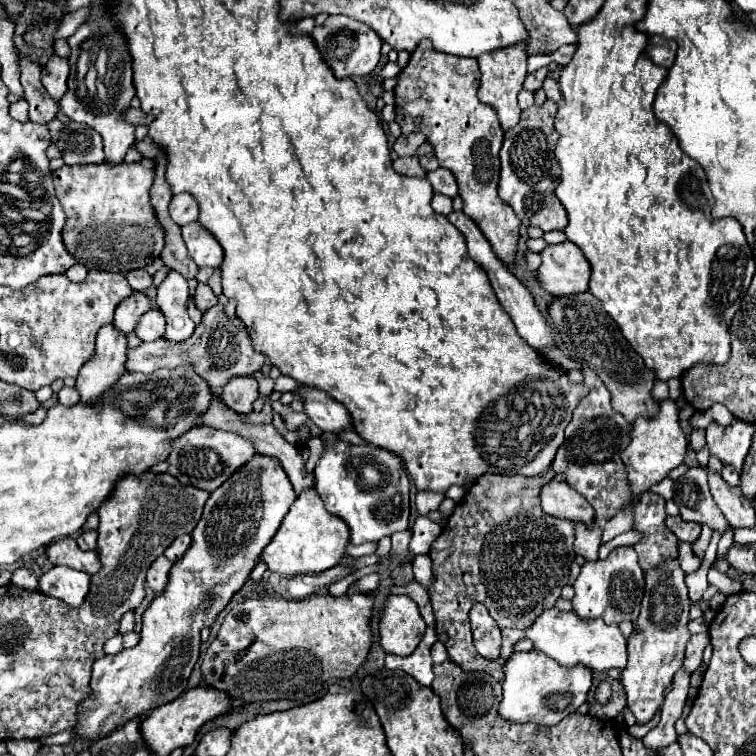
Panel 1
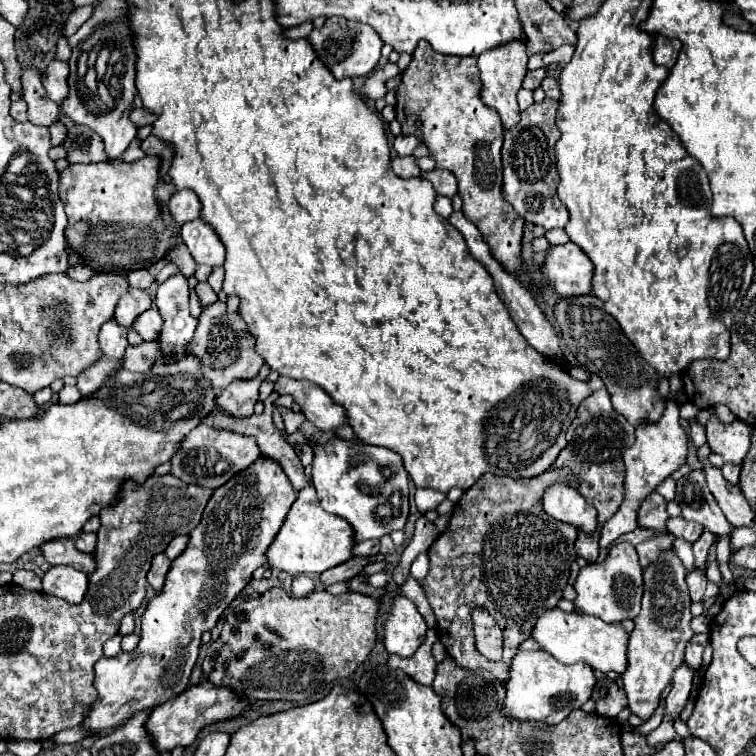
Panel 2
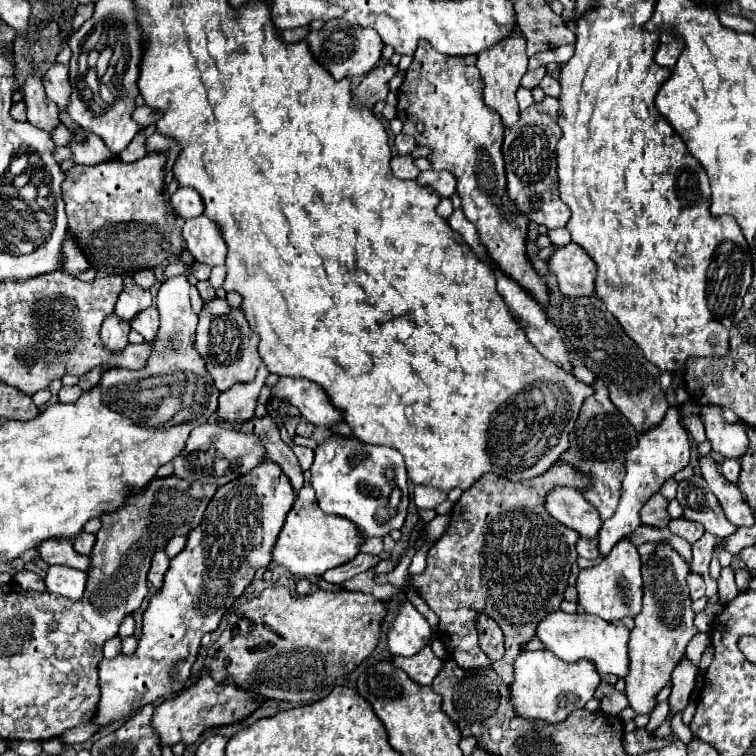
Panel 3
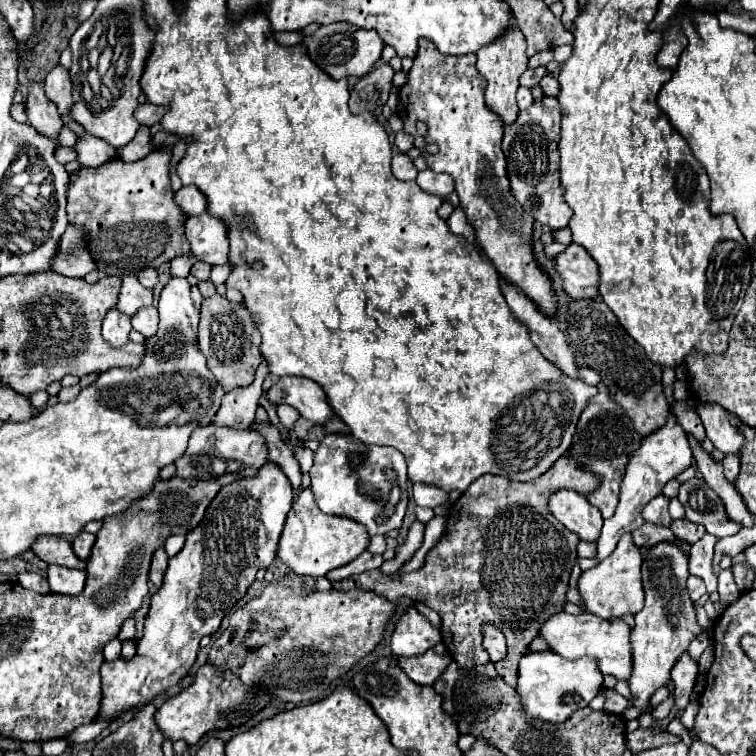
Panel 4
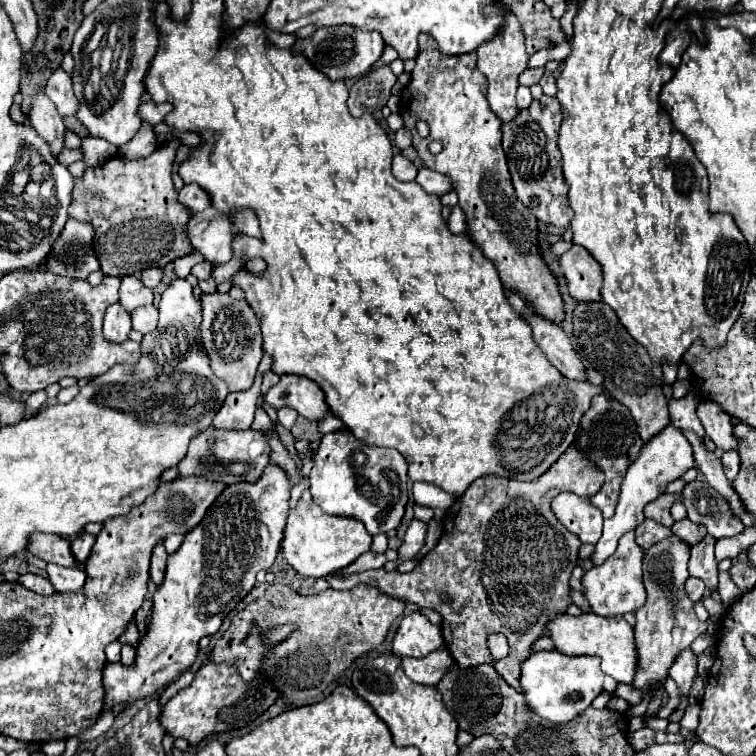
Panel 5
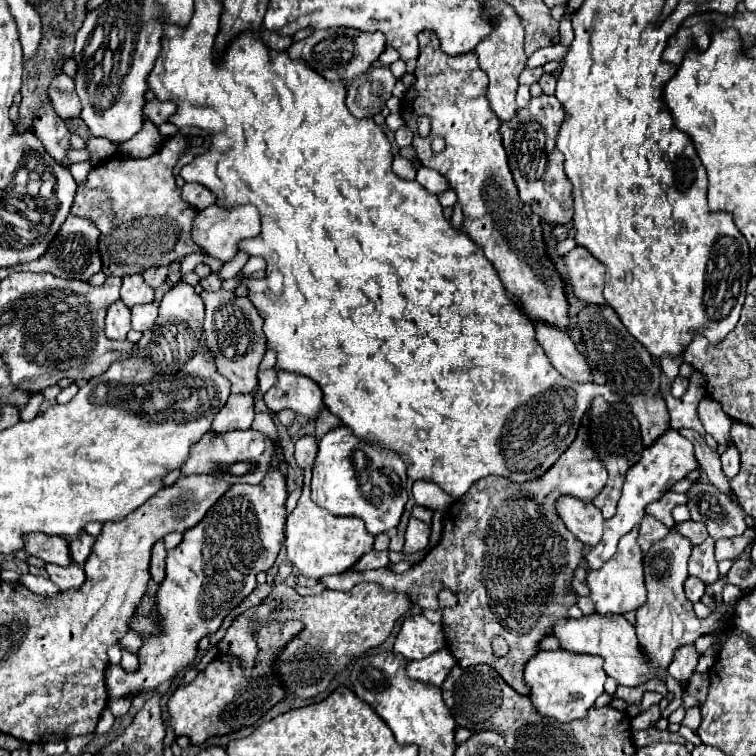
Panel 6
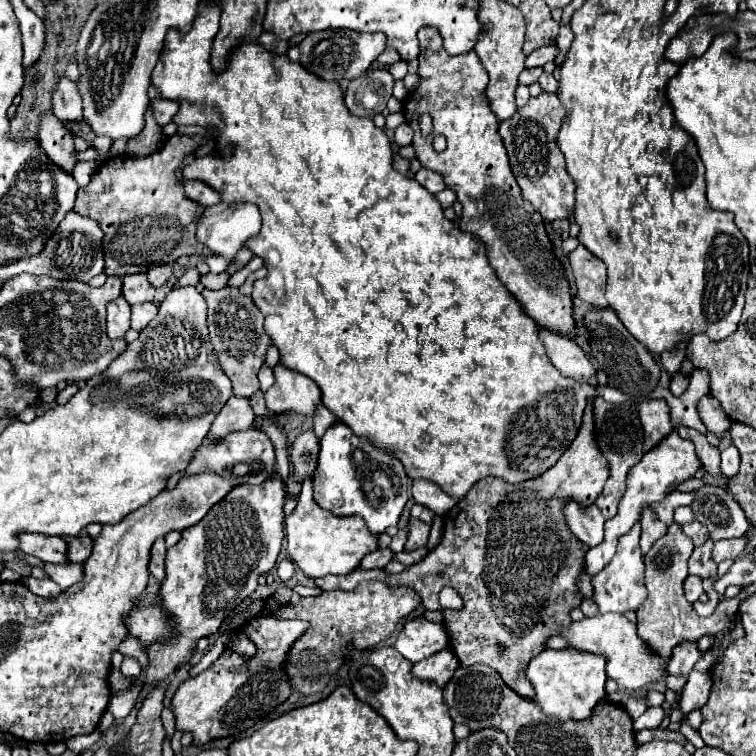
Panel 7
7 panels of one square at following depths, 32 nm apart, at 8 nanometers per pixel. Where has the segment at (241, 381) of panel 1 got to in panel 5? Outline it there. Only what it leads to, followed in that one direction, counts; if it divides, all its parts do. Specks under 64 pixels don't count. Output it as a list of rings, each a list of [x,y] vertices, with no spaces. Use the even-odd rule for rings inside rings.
[[[262,362],[256,372],[256,380],[254,380],[252,388],[240,390],[240,392],[230,392],[226,396],[220,412],[214,416],[214,422],[212,422],[214,428],[226,428],[226,430],[232,430],[232,428],[234,430],[248,430],[250,428],[258,400],[262,396],[262,392],[260,392],[262,374],[268,370],[270,370],[268,362]]]

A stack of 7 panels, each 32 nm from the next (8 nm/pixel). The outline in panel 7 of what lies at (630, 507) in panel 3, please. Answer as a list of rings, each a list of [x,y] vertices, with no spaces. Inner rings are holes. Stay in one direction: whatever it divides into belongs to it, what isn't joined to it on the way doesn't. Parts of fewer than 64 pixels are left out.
[[[674,430],[670,432],[666,438],[662,438],[652,450],[648,450],[642,460],[630,468],[628,472],[628,478],[626,478],[626,492],[620,500],[620,506],[618,506],[618,514],[612,518],[612,520],[606,520],[606,530],[604,530],[604,540],[590,548],[586,552],[586,572],[592,576],[596,572],[600,572],[608,560],[612,560],[614,552],[616,552],[616,544],[618,544],[618,538],[622,534],[626,534],[636,522],[640,522],[642,518],[642,508],[644,504],[652,504],[652,502],[660,502],[668,492],[672,492],[680,482],[688,480],[696,470],[700,468],[700,460],[694,452],[694,444],[690,440],[684,440],[680,438],[680,434]]]

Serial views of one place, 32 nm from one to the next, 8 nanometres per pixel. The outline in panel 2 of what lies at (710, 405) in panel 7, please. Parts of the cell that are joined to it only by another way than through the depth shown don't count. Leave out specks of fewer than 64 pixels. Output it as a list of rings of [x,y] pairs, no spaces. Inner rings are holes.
[[[714,412],[706,426],[708,446],[714,454],[720,454],[724,462],[732,462],[736,466],[742,466],[742,460],[750,448],[750,436],[752,426],[744,424],[742,420],[734,420],[732,424],[722,424]]]

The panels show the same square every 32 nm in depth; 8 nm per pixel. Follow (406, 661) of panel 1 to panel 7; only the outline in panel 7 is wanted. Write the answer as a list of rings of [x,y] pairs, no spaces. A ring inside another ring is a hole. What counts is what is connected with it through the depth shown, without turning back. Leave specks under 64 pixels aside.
[[[444,648],[430,658],[424,658],[416,664],[412,664],[412,676],[420,680],[430,680],[440,684],[440,688],[452,678],[452,672],[458,668],[458,660],[450,648]]]

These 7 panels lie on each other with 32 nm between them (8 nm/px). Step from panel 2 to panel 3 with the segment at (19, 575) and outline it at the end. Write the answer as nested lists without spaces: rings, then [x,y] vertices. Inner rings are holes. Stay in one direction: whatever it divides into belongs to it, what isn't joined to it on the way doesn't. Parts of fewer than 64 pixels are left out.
[[[22,570],[22,572],[16,572],[14,574],[14,582],[18,582],[24,590],[36,590],[36,592],[44,592],[44,582],[38,574],[34,572],[28,572],[28,570]]]

